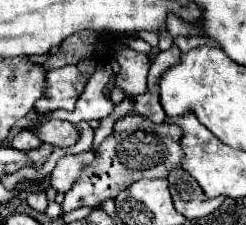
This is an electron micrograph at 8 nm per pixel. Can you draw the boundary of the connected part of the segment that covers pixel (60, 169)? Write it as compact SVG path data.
M86 151L86 153L80 153L80 155L62 155L58 159L54 171L50 173L50 185L56 191L66 193L74 185L80 169L86 163L92 163L92 159L94 159L94 153L92 151Z

